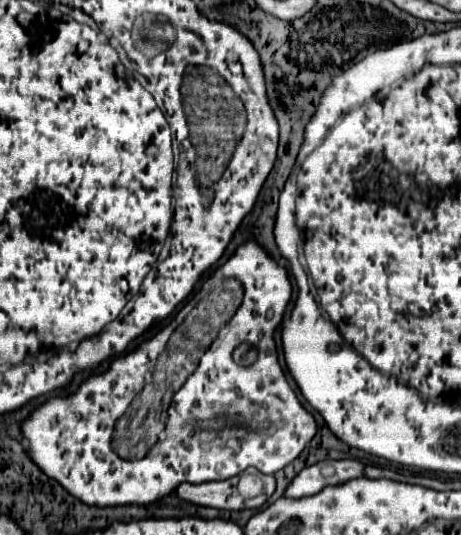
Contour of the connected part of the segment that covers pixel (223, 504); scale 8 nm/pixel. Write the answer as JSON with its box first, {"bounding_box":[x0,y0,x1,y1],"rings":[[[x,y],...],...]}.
{"bounding_box":[179,474,275,510],"rings":[[[259,474],[259,478],[265,482],[265,492],[255,498],[243,498],[237,490],[239,476],[223,480],[223,482],[205,482],[199,486],[185,484],[179,488],[179,498],[201,504],[201,506],[213,506],[221,510],[245,510],[245,508],[261,508],[269,496],[275,492],[275,476]]]}

